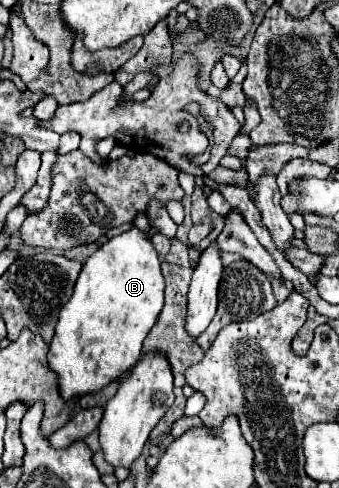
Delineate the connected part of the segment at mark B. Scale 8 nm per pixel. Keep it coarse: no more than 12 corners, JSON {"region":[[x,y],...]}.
{"region":[[132,227],[84,263],[48,349],[64,401],[136,365],[164,305]]}

